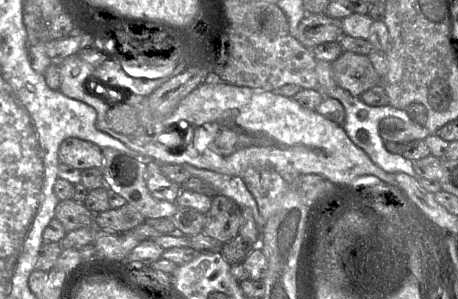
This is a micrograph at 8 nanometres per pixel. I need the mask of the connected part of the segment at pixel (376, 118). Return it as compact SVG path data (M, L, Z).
M337 86L328 93L328 97L337 99L341 102L345 110L345 121L343 129L345 130L351 141L360 149L362 149L371 159L371 161L387 173L395 174L403 172L413 177L418 177L414 168L413 161L406 159L402 155L391 153L385 148L385 141L380 136L380 122L387 117L400 118L403 121L410 121L405 109L397 109L391 105L374 107L365 104L360 97L353 96L348 91Z

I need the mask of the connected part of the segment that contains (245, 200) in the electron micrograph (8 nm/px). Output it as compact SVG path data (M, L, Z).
M190 164L179 165L183 165L191 176L208 183L215 190L216 194L221 194L232 199L240 208L250 208L260 232L260 240L262 239L265 220L262 218L257 203L241 176L224 174L210 169L201 169Z

